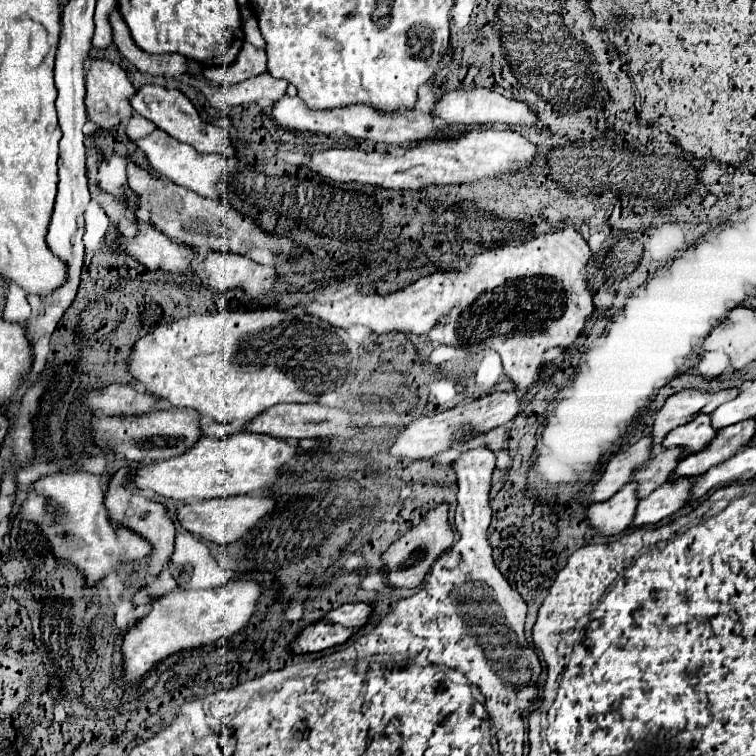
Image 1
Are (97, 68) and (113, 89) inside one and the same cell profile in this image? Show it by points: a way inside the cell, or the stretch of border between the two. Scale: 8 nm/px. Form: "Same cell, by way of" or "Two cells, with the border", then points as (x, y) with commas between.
Same cell, by way of (103, 79)

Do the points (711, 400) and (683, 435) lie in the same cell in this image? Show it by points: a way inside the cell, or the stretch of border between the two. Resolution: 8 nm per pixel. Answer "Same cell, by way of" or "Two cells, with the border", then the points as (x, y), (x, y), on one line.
Two cells, with the border (660, 446), (663, 439), (672, 430), (678, 428), (678, 426), (686, 425), (694, 418), (697, 418), (698, 414), (711, 414)

